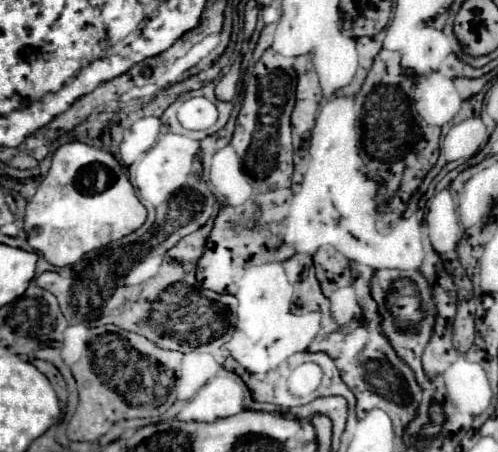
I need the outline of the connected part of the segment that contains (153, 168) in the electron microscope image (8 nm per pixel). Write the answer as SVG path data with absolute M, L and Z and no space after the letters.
M164 134L156 146L152 146L152 150L148 150L148 154L144 154L138 164L136 164L136 190L140 194L140 198L148 200L154 206L164 204L170 194L174 190L178 190L182 186L182 182L188 178L190 170L192 170L192 160L194 160L194 152L200 150L200 144L196 140L190 140L186 136L180 134Z

